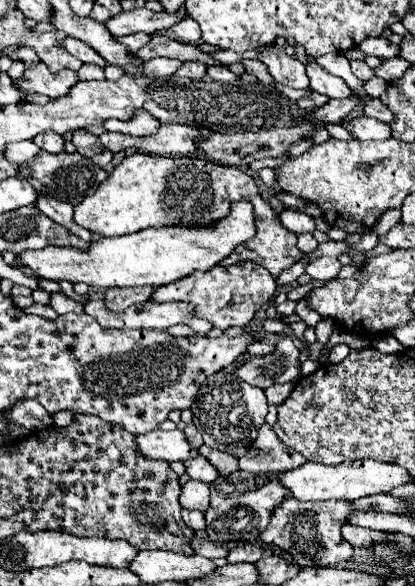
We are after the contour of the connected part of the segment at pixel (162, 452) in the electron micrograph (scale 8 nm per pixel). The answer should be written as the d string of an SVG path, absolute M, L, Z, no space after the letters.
M152 430L148 434L138 436L138 446L140 452L146 456L152 456L156 460L166 460L166 462L186 462L198 456L198 450L188 444L186 436L182 430Z

